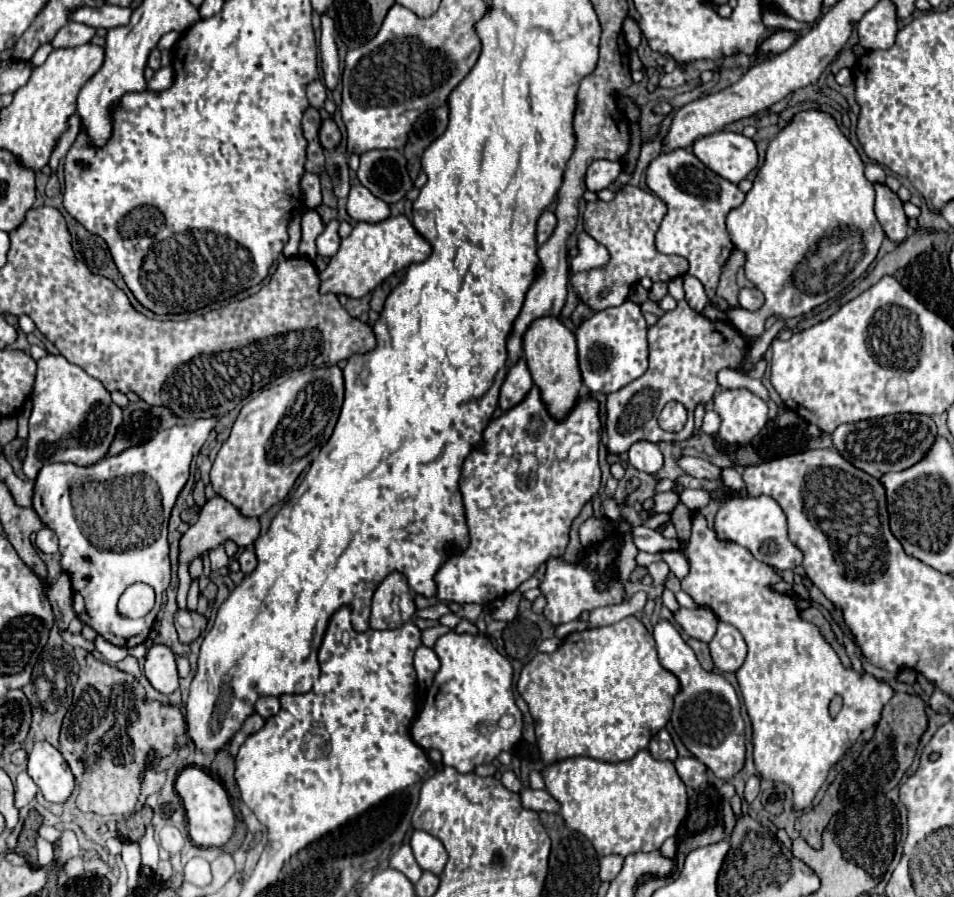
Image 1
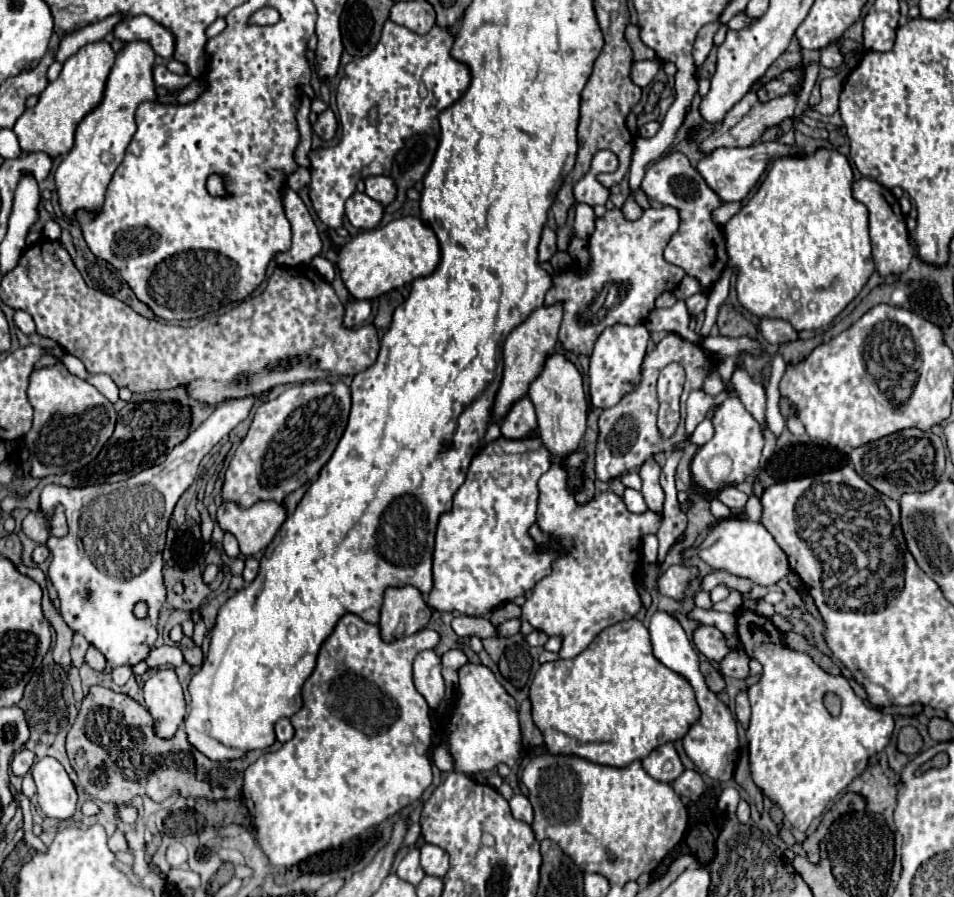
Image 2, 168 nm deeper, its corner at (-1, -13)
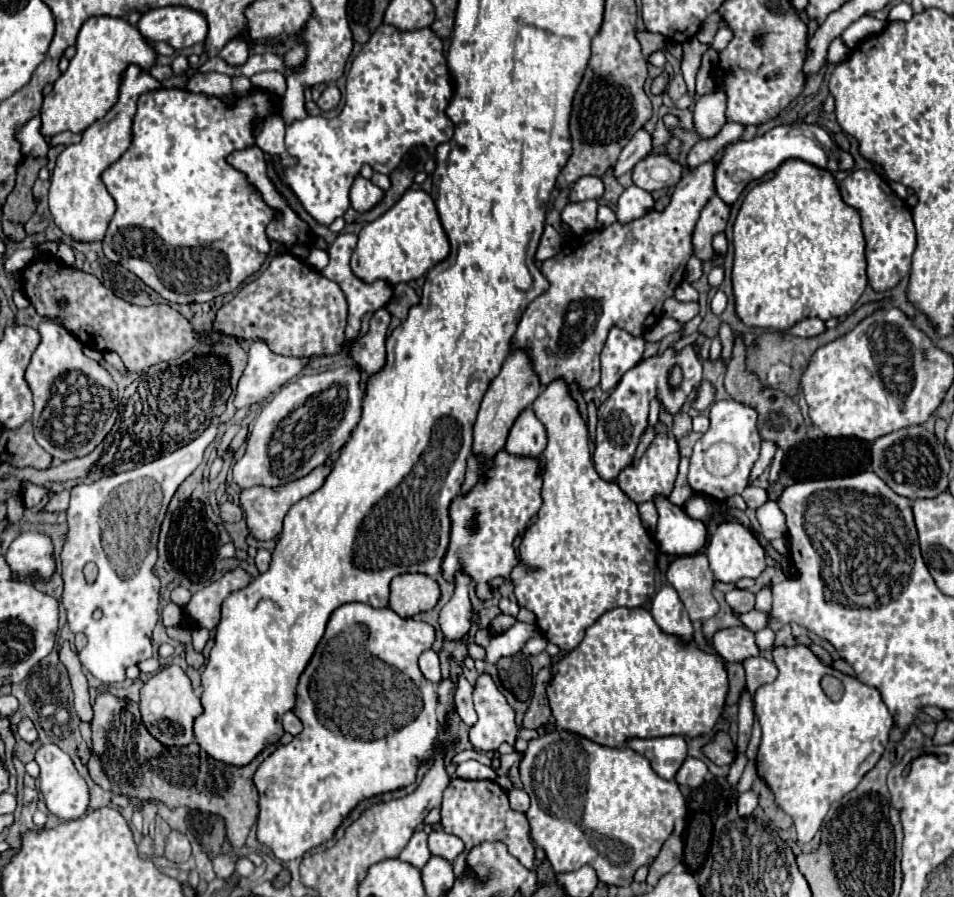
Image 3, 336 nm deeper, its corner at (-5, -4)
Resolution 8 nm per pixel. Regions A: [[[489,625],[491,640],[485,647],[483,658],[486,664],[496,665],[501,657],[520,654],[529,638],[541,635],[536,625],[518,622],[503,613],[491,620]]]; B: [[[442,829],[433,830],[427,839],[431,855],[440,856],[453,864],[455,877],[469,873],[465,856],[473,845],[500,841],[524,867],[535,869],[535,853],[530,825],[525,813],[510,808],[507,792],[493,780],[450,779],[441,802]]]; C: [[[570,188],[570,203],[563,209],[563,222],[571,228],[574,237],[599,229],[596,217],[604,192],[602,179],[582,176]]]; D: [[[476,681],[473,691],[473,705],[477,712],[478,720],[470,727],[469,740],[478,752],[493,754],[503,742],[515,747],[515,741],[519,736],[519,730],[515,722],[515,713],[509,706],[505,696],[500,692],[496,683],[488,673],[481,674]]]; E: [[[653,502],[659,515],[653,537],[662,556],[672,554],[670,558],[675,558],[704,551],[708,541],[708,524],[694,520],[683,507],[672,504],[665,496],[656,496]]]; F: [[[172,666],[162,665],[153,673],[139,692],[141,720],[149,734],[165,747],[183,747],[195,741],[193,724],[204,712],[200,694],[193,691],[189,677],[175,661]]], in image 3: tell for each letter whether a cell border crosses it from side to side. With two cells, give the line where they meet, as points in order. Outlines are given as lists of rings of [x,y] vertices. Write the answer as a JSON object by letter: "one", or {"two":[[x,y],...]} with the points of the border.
{"A":{"two":[[517,621],[508,629],[491,636]]},"B":{"two":[[442,828],[447,833],[455,834],[464,845],[463,850],[452,862]]},"C":{"two":[[600,201],[590,198],[570,203]]},"D":"one","E":"one","F":"one"}

